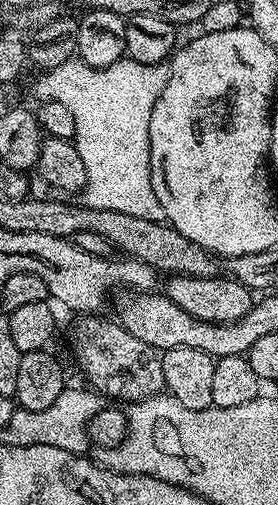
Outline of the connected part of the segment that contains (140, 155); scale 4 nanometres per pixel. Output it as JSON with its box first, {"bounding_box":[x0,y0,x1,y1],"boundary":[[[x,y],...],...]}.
{"bounding_box":[34,57,170,222],"boundary":[[[75,57],[39,76],[34,87],[37,98],[60,101],[76,121],[72,142],[86,170],[85,206],[163,222],[166,214],[156,201],[150,176],[150,122],[152,109],[170,76],[169,62],[144,65],[123,57],[107,67],[90,67]]]}

